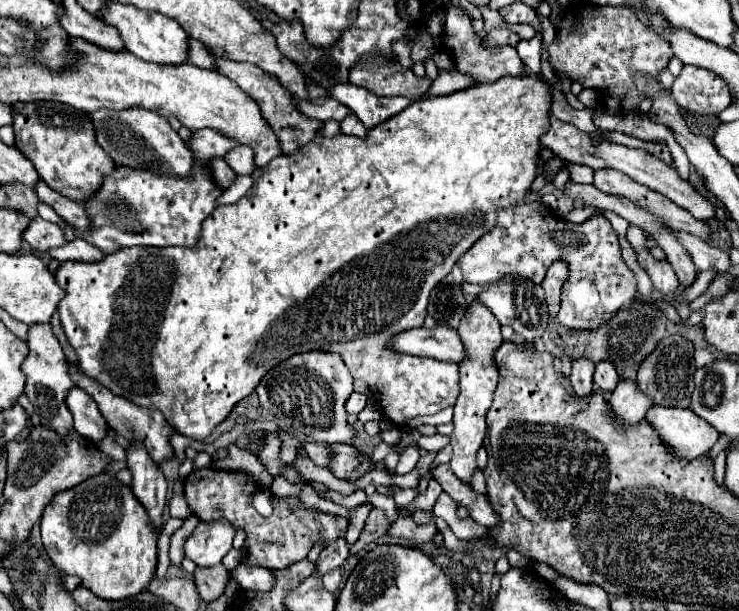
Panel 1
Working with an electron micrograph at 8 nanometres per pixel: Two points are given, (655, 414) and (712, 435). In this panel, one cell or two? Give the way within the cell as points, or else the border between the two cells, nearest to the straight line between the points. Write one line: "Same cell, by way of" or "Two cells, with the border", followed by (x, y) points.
Same cell, by way of (665, 422)

